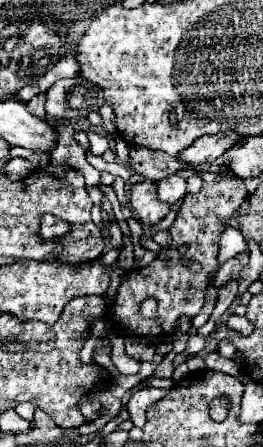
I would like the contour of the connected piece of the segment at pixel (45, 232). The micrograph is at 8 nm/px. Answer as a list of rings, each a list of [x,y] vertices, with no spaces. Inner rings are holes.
[[[45,214],[43,216],[43,220],[41,220],[41,238],[45,238],[45,240],[51,240],[51,238],[59,238],[59,236],[63,236],[63,234],[67,234],[69,232],[69,224],[67,222],[63,222],[63,220],[59,220],[59,218],[55,218],[55,216],[51,216],[51,214]]]

